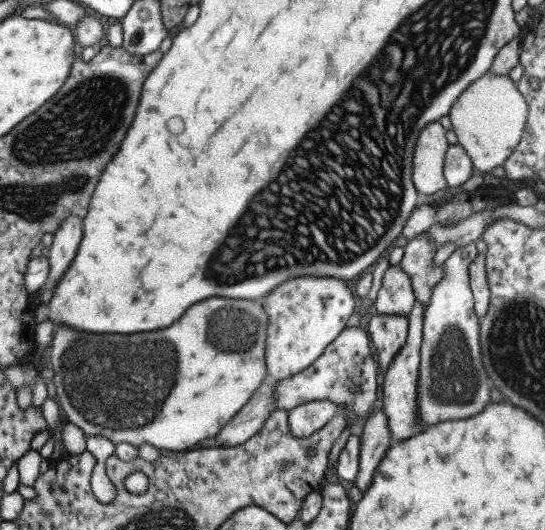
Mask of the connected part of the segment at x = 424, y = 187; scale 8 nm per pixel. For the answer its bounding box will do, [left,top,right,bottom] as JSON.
[412,121,448,198]

